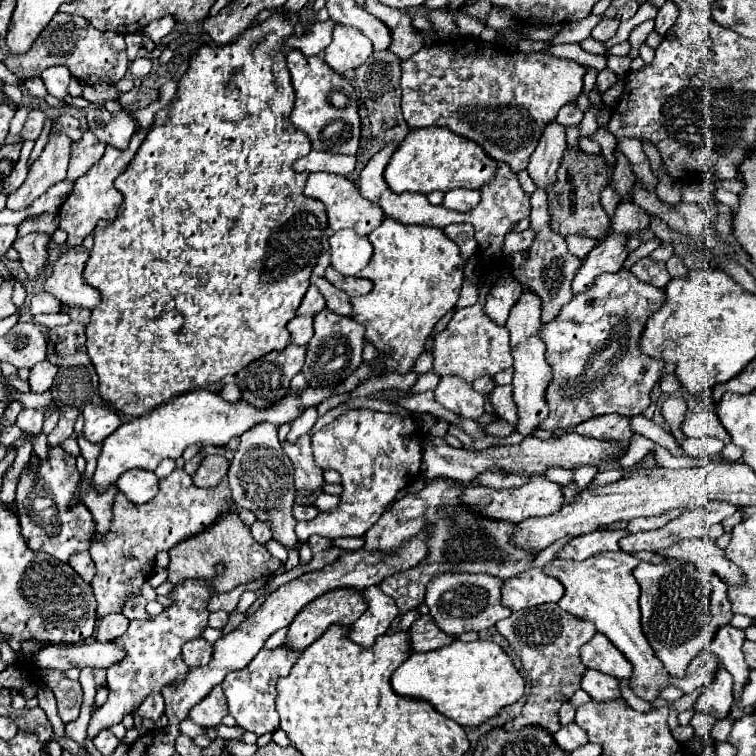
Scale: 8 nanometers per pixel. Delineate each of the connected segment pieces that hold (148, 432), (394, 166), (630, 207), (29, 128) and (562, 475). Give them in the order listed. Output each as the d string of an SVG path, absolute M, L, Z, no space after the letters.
M378 358L376 372L364 362L348 380L338 384L334 390L330 390L330 388L306 388L300 396L290 392L286 398L282 398L280 402L276 402L274 406L270 406L266 410L256 410L254 406L246 404L244 400L240 400L238 404L230 404L230 402L222 400L220 394L214 394L214 392L208 392L202 388L190 390L190 392L180 394L174 400L154 408L152 412L144 414L142 418L132 418L132 420L120 424L118 432L114 432L114 436L108 436L102 442L102 454L98 458L98 466L96 466L96 472L92 476L92 484L98 486L100 492L106 492L106 488L110 488L110 484L116 484L120 474L124 474L126 470L132 470L132 468L156 470L156 466L164 458L172 458L172 460L180 458L184 448L190 444L226 446L230 442L230 438L240 436L242 432L250 430L252 426L256 426L260 422L272 422L276 426L286 424L286 422L294 422L298 416L302 416L302 412L308 406L318 406L320 402L324 402L336 394L348 394L358 384L362 384L366 378L370 378L374 374L380 376L384 372L388 372L388 370L384 368L382 358Z
M422 128L412 130L406 140L400 142L384 170L384 180L394 192L448 192L452 188L482 188L492 180L496 168L498 162L490 160L472 140L448 132L446 128Z
M620 202L612 214L612 230L622 232L626 236L632 236L636 230L648 228L648 222L648 214L634 202Z
M34 108L30 114L28 114L28 120L22 128L22 134L20 138L22 140L38 140L42 128L44 128L44 120L46 120L46 114L40 110L40 108Z
M548 467L545 472L545 476L549 480L559 484L562 487L565 487L566 485L573 481L572 470L560 467Z

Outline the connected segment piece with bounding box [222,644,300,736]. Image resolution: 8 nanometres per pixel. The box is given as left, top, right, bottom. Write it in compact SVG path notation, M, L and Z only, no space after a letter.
M282 644L274 650L262 648L244 670L230 672L226 676L226 680L222 682L222 688L224 688L224 694L228 698L228 712L230 712L230 716L234 716L238 726L242 726L244 730L254 732L258 736L278 730L280 720L278 720L278 712L274 706L274 700L278 696L276 682L280 676L290 674L298 656L300 656L300 650L292 650L288 644Z

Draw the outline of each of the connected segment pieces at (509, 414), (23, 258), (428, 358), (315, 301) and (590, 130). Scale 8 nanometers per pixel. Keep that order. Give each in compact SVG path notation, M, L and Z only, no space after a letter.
M496 386L490 392L490 404L494 406L498 418L510 422L512 426L516 426L516 408L514 408L514 400L512 400L512 386Z
M28 234L18 238L12 248L20 254L20 264L30 276L30 280L38 280L42 276L42 268L46 264L46 244L48 244L46 234Z
M424 348L424 354L416 360L416 364L414 364L414 368L412 368L412 372L418 372L418 374L424 374L424 372L428 372L432 368L432 354Z
M310 286L310 288L306 290L306 296L304 296L300 308L298 308L296 312L298 312L298 314L308 314L308 312L318 314L318 312L324 310L324 308L326 308L326 300L324 300L324 296L318 292L316 286Z
M590 108L590 110L584 114L582 122L580 122L580 136L582 136L582 138L590 138L590 136L596 132L596 128L598 128L598 124L596 124L596 110Z

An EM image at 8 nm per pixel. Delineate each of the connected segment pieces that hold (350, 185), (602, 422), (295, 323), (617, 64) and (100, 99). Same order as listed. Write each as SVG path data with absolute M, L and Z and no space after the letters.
M314 172L308 176L306 188L304 188L304 196L308 198L316 198L326 206L328 212L328 226L336 232L336 230L344 230L344 228L354 228L360 234L370 234L374 228L378 228L378 224L382 224L384 212L382 208L378 208L378 204L368 202L358 188L354 186L354 182L350 182L346 176L338 176L338 174L326 174L326 172Z
M596 416L578 424L576 434L596 440L622 440L624 444L630 444L634 430L630 420L624 416Z
M294 316L288 322L288 330L292 334L294 344L308 344L310 342L310 338L314 336L312 322L314 322L314 316Z
M608 56L608 68L614 74L626 74L630 70L630 58L628 56Z
M93 84L84 86L82 96L88 102L96 105L102 105L106 100L114 100L118 102L118 88L113 84Z

